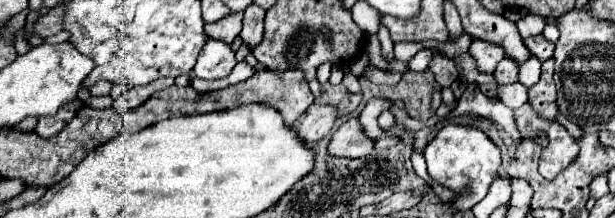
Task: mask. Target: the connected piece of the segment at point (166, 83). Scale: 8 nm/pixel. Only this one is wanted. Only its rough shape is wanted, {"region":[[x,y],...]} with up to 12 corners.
{"region":[[158,78],[152,84],[126,90],[114,108],[134,110],[154,92],[170,88],[174,78]]}

